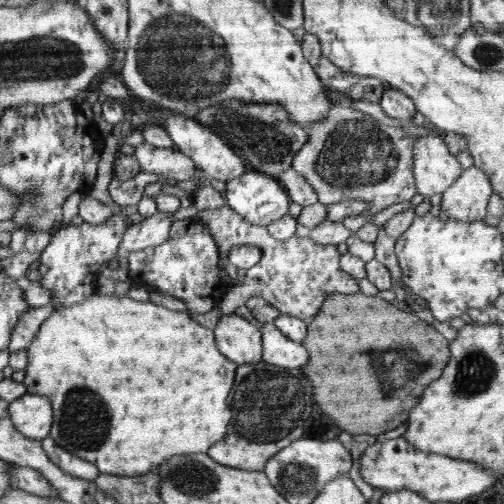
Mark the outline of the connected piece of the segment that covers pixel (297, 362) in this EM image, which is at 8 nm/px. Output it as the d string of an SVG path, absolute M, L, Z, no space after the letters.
M273 321L264 323L260 331L264 362L288 369L302 368L310 360L310 352L302 344L284 335Z

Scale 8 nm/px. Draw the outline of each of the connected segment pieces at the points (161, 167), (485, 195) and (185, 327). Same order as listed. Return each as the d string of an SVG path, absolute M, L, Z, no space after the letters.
M144 140L135 147L133 155L138 159L142 173L154 173L178 182L192 180L196 174L196 163L176 148L156 148Z
M476 166L462 170L460 178L442 193L444 217L460 222L484 221L490 196L490 179Z
M92 294L72 306L62 306L54 309L54 312L40 325L40 328L27 348L28 366L24 368L24 385L29 394L45 397L54 410L53 424L49 432L50 438L70 454L86 460L98 467L102 474L114 474L116 476L138 476L140 474L152 473L158 466L169 462L172 456L178 454L198 454L208 452L214 442L220 442L226 436L228 424L232 420L232 410L228 406L228 396L234 386L237 364L227 359L218 350L214 331L201 326L186 312L173 311L149 302L134 300L128 295L117 296L112 294Z

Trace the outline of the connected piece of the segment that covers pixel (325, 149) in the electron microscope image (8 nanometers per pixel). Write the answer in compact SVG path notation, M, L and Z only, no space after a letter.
M338 104L330 106L330 112L322 122L310 124L306 144L292 158L292 170L306 178L314 187L319 202L330 205L346 200L363 200L370 205L362 214L367 218L391 204L411 201L419 194L414 180L414 135L406 133L402 127L384 126L362 110L345 108Z

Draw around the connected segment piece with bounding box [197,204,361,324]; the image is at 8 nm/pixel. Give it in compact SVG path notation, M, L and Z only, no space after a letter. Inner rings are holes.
M227 204L220 210L198 212L197 220L206 224L208 230L212 224L212 230L216 230L216 236L218 236L218 230L224 230L224 228L250 228L250 230L242 230L242 234L244 234L242 242L256 245L258 249L262 250L260 262L246 270L242 282L238 286L223 290L222 301L218 304L221 316L235 314L238 306L244 306L246 300L253 296L260 296L278 308L280 314L294 316L310 324L310 316L314 320L314 316L322 308L322 302L326 300L326 296L334 293L356 294L361 292L358 281L340 268L341 255L337 245L318 244L310 236L292 235L283 241L274 240L267 227L244 220ZM216 222L228 222L228 224L216 226Z

